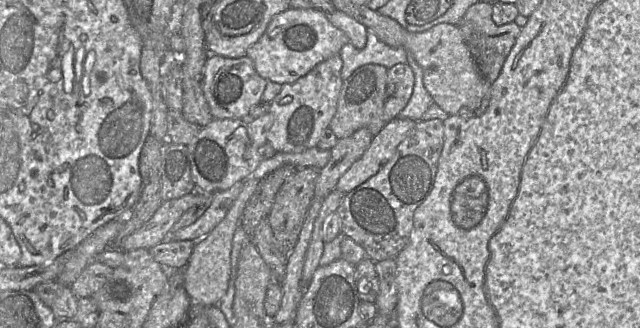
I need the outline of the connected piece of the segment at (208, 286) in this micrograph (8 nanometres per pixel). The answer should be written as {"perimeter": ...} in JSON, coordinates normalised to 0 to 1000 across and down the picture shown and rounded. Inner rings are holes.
{"perimeter":[[[389,540],[352,665],[323,720],[305,735],[302,771],[286,820],[286,869],[303,933],[336,933],[353,899],[361,838],[363,735],[377,686],[384,622],[397,591],[405,549]]]}

